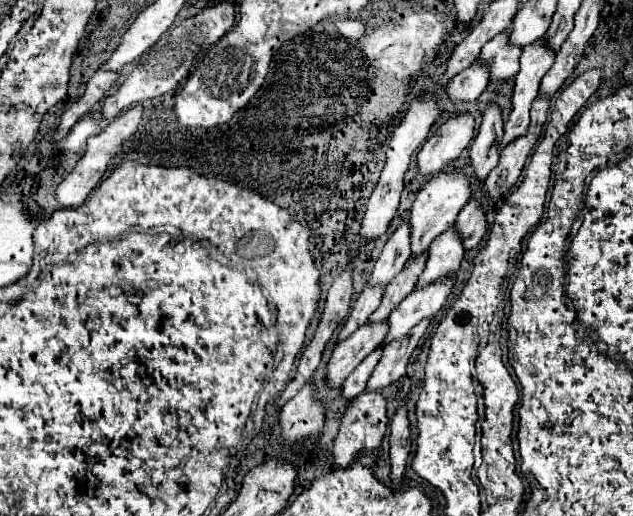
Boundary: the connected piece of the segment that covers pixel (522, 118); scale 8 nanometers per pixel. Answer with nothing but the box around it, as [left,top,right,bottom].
[498,41,554,149]

